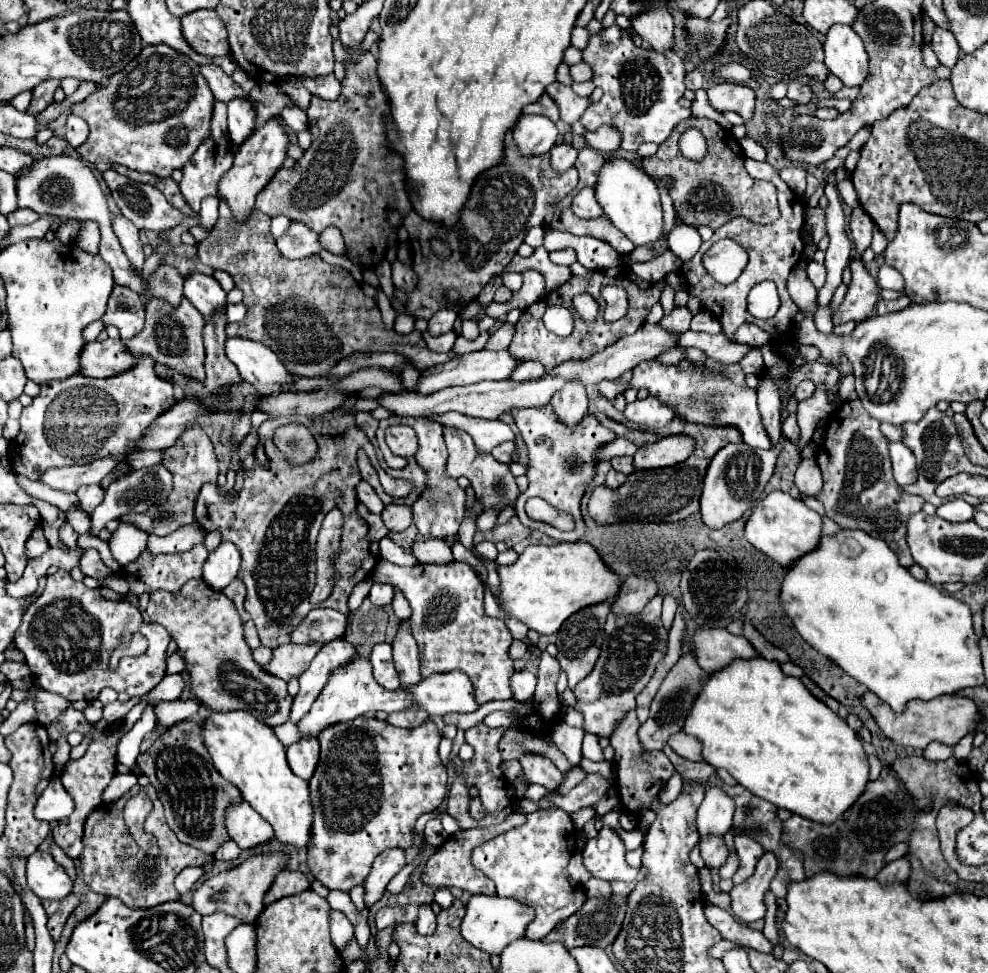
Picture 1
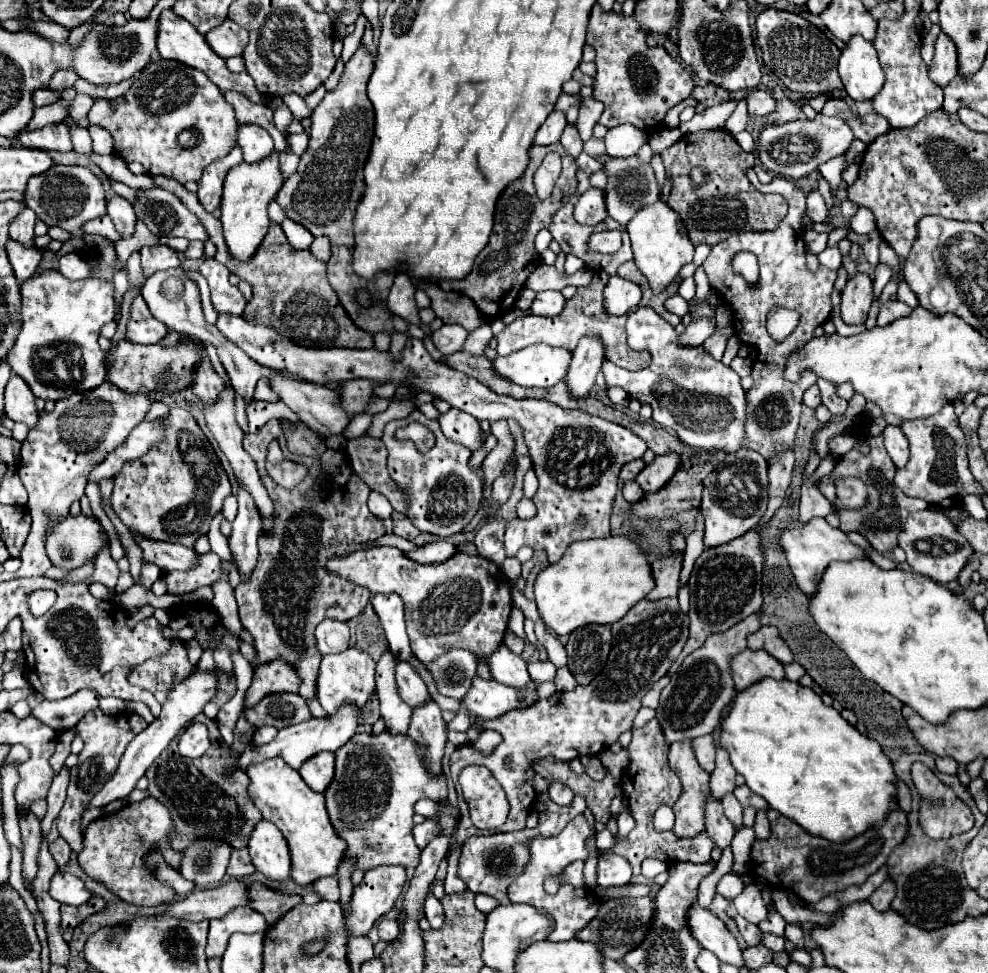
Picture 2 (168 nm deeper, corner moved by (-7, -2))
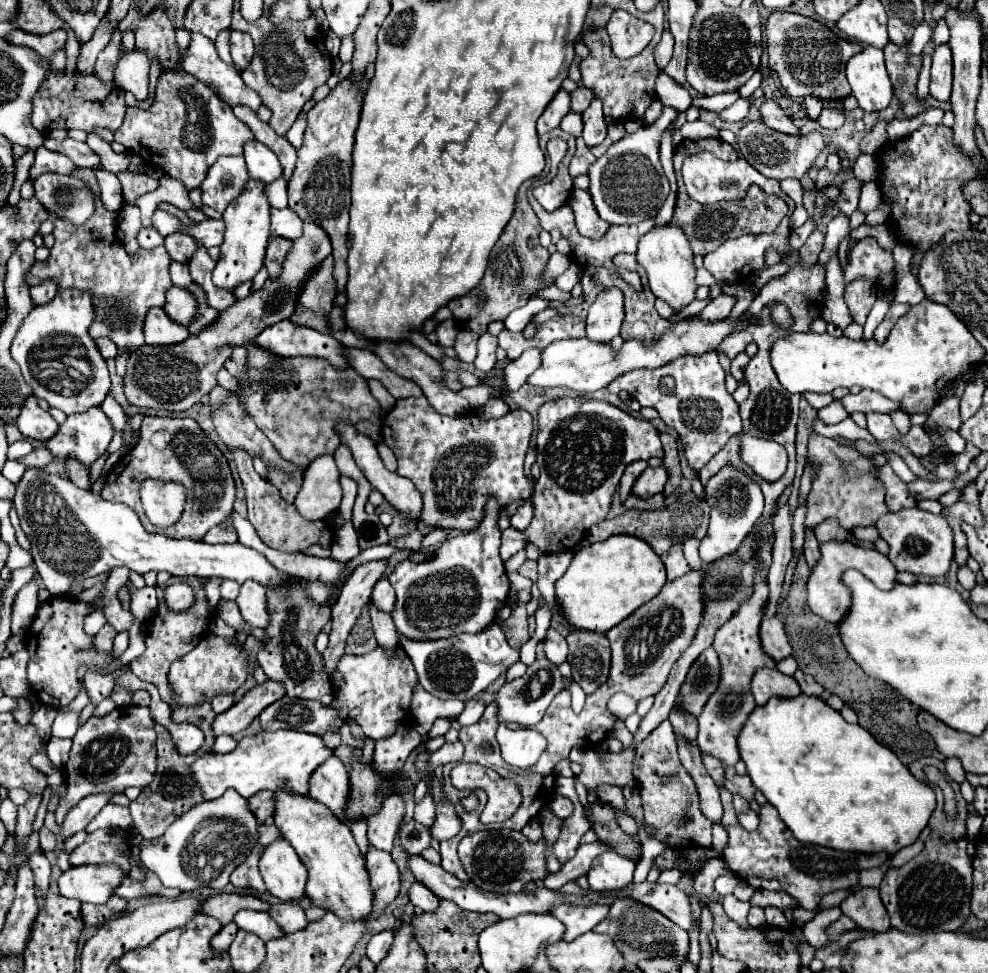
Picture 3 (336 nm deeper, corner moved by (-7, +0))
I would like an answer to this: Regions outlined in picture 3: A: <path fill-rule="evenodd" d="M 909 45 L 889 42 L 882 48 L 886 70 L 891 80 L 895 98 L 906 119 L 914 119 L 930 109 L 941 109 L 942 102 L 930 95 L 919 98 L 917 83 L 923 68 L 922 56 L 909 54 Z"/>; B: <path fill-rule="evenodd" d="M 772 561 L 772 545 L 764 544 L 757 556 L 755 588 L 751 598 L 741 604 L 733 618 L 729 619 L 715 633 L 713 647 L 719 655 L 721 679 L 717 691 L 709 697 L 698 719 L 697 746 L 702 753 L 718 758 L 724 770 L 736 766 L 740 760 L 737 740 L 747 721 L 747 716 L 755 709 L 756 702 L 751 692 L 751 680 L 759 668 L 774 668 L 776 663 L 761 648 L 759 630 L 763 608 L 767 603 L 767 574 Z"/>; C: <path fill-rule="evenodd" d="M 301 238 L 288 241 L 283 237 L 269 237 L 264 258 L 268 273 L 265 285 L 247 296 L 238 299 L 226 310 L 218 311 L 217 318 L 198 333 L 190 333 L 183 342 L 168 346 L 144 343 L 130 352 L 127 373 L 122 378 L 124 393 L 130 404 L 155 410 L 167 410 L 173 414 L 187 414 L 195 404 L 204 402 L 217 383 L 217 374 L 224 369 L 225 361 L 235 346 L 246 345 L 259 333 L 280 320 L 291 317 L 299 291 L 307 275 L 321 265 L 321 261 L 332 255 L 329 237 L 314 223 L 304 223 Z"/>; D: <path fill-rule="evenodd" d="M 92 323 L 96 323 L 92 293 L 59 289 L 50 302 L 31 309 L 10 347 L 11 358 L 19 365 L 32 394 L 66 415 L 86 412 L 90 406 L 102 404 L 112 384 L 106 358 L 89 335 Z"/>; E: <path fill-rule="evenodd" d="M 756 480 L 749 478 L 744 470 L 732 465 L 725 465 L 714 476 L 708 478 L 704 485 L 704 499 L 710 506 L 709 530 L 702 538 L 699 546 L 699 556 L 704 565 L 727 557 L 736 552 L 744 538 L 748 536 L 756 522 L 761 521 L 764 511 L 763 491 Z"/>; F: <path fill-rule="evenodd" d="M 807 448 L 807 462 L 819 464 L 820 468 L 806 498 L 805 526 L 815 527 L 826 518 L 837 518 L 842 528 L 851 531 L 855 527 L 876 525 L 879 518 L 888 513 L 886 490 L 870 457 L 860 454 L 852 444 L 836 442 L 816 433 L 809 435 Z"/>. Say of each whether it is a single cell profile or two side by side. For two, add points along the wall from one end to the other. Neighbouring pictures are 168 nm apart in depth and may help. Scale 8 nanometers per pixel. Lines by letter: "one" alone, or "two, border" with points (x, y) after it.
A: one
B: one
C: two, border (294, 241), (284, 257), (281, 273), (277, 278), (268, 280)
D: one
E: one
F: one

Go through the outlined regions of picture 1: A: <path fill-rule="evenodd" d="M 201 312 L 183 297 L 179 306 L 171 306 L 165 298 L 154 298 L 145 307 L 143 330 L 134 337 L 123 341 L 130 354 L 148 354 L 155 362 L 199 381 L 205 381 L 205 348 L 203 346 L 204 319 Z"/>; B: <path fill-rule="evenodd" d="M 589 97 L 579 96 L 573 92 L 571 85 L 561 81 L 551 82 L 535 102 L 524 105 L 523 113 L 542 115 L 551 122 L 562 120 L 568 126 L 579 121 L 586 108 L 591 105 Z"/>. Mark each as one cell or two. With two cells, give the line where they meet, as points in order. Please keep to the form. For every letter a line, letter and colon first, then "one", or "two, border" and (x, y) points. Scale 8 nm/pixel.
A: one
B: two, border (545, 92), (556, 105), (559, 119)

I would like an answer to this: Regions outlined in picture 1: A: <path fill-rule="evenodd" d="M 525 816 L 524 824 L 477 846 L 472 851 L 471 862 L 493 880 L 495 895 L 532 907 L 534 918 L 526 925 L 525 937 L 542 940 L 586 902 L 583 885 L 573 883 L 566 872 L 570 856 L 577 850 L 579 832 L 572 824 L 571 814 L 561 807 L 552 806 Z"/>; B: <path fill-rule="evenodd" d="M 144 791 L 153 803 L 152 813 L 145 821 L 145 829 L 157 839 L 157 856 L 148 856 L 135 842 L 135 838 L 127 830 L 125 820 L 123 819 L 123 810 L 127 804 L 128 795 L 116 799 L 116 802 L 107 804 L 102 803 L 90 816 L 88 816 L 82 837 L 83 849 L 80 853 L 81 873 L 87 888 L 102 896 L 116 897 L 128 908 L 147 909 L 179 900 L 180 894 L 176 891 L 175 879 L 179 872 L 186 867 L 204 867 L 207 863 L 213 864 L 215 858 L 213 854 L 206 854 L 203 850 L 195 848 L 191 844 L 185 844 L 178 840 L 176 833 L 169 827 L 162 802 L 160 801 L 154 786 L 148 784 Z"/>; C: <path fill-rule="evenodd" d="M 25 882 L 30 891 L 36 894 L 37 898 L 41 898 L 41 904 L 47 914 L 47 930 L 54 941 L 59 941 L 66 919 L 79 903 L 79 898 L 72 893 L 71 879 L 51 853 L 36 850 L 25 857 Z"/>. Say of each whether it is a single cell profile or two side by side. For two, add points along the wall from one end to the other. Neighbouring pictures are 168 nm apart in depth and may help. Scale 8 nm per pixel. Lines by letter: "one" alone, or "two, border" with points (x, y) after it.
A: one
B: one
C: two, border (71, 893), (67, 893), (58, 899), (41, 899)

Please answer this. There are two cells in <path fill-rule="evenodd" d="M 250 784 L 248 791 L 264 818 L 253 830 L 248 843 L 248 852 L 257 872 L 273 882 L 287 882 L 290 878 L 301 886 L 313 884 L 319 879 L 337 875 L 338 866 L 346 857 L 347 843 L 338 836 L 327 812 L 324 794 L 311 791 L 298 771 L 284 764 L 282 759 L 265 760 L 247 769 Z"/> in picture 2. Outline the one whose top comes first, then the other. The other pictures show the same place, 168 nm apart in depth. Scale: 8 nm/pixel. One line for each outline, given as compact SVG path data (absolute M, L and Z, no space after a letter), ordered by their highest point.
M270 759L263 763L253 764L247 769L247 777L250 781L248 791L255 807L261 811L266 821L279 828L287 840L292 860L292 880L301 886L307 886L307 884L313 884L319 879L337 875L338 866L346 857L347 843L335 832L335 827L333 827L327 812L324 794L311 791L311 788L305 785L299 772L284 764L282 759Z
M265 819L255 827L248 843L248 852L257 872L273 882L292 878L292 860L287 840L275 824Z

